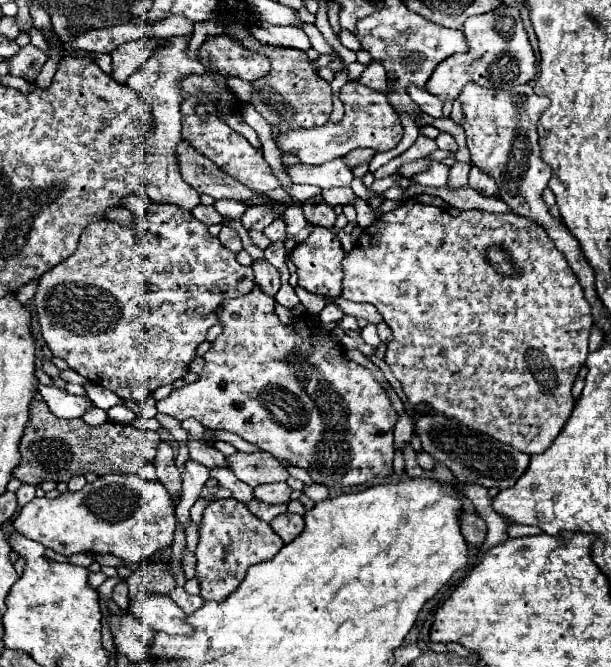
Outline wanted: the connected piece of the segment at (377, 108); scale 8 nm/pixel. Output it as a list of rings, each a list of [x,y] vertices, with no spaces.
[[[346,82],[340,90],[340,100],[344,104],[344,118],[340,122],[326,122],[324,126],[312,130],[290,130],[278,136],[278,146],[282,152],[296,154],[304,164],[324,164],[346,156],[356,148],[372,148],[376,152],[392,150],[402,138],[400,116],[392,112],[386,96],[374,88],[360,82]]]

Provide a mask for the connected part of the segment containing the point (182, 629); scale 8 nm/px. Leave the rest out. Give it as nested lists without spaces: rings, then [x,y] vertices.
[[[140,592],[138,600],[134,600],[130,606],[130,612],[156,632],[182,636],[194,634],[194,628],[184,622],[184,610],[172,602],[170,596]]]

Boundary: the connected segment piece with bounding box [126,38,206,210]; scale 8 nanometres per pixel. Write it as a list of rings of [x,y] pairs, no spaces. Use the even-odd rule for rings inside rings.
[[[170,38],[168,46],[160,46],[144,64],[142,70],[138,68],[130,78],[128,86],[140,94],[146,104],[152,108],[154,126],[150,134],[146,134],[144,142],[144,174],[142,182],[146,186],[146,194],[150,200],[164,200],[182,206],[184,210],[192,210],[196,206],[196,190],[190,190],[188,184],[184,184],[180,176],[180,168],[176,164],[176,144],[182,140],[180,136],[180,104],[182,104],[182,80],[190,74],[204,74],[206,66],[202,62],[188,60],[184,56],[184,44],[188,44],[190,38]]]

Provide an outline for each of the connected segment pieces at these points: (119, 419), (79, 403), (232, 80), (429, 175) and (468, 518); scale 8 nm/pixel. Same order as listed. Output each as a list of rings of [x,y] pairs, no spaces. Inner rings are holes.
[[[118,404],[107,410],[109,420],[120,424],[130,424],[136,415],[124,404]]]
[[[40,386],[38,392],[58,418],[80,418],[88,408],[88,402],[82,396],[72,396],[56,386]]]
[[[228,76],[228,86],[236,92],[238,100],[242,102],[250,102],[250,82],[244,82],[238,76]]]
[[[432,162],[430,170],[422,172],[422,174],[416,174],[414,180],[422,186],[430,186],[430,188],[442,188],[446,186],[446,180],[448,180],[448,172],[450,168],[442,162]]]
[[[462,512],[462,534],[466,538],[468,544],[474,544],[478,548],[482,548],[484,540],[486,540],[486,524],[478,514],[472,512]]]

